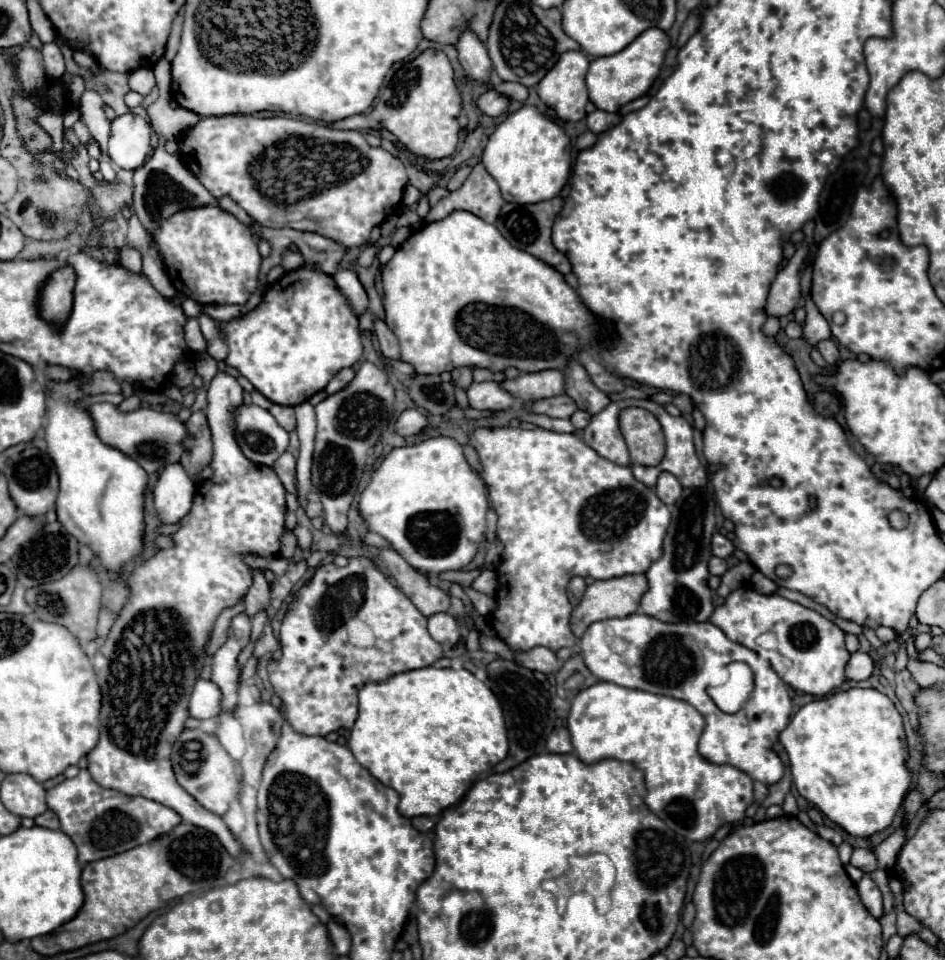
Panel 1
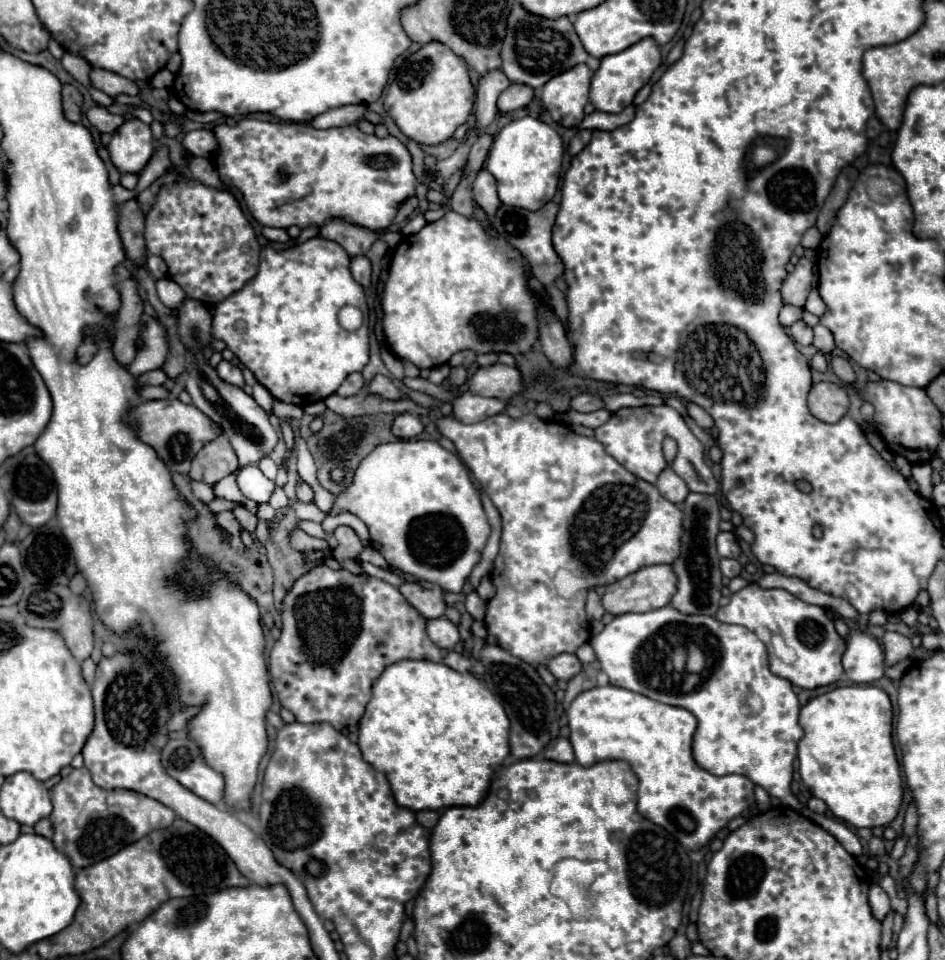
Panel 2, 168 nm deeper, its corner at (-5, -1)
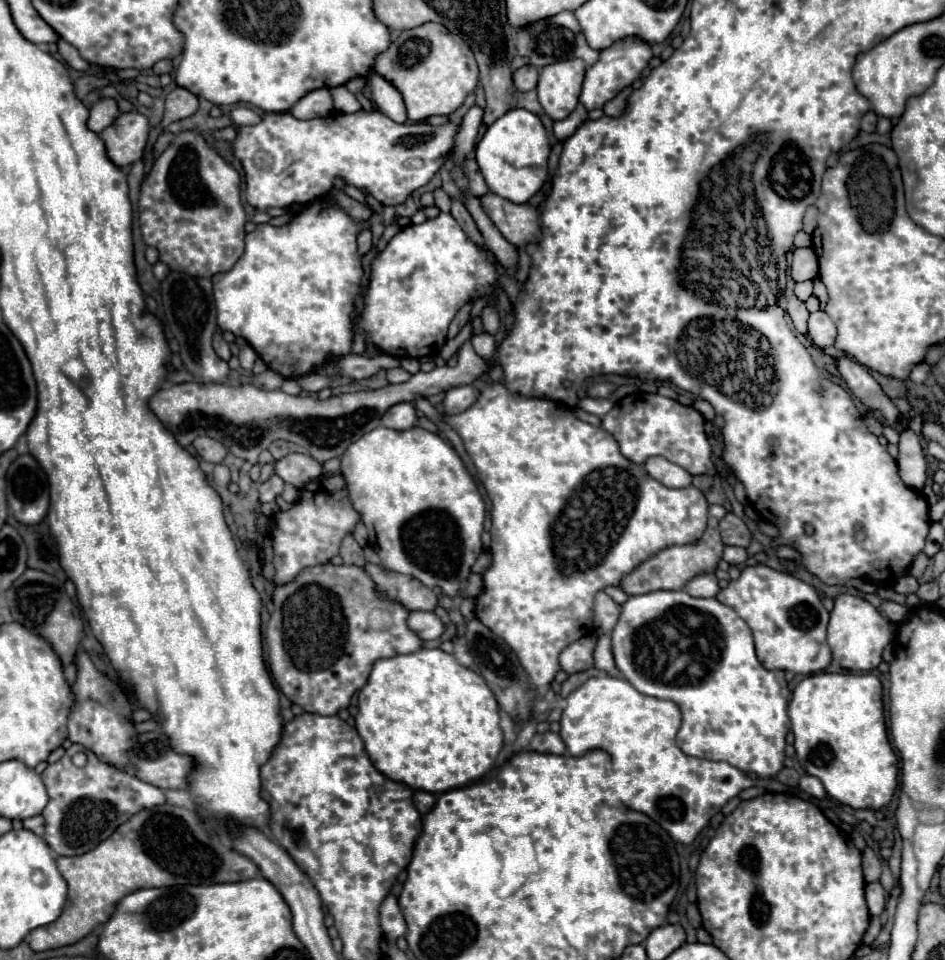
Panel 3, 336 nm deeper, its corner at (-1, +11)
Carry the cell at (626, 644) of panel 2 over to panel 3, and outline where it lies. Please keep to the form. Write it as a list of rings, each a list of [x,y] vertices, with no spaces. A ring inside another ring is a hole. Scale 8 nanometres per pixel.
[[[686,591],[630,597],[620,607],[618,623],[612,629],[612,653],[622,677],[640,693],[678,703],[682,727],[676,741],[686,755],[726,761],[760,777],[776,777],[782,771],[786,733],[790,731],[786,715],[790,689],[784,671],[768,671],[758,661],[752,631],[734,609],[716,599],[690,597]],[[680,637],[688,639],[688,649],[680,647]],[[690,659],[700,661],[706,675],[676,679]]]

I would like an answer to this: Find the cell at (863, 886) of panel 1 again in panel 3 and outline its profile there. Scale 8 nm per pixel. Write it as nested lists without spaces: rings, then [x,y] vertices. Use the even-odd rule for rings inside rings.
[[[880,881],[866,885],[866,903],[870,909],[870,915],[880,915],[886,905],[886,891],[882,889]]]

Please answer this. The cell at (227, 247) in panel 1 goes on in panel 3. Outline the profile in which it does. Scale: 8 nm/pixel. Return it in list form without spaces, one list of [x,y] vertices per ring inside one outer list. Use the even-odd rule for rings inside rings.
[[[186,131],[174,137],[168,149],[152,165],[152,171],[140,189],[140,227],[144,241],[160,251],[160,261],[172,271],[188,271],[188,275],[212,279],[220,271],[230,271],[244,253],[244,225],[246,213],[240,203],[238,171],[196,133]]]

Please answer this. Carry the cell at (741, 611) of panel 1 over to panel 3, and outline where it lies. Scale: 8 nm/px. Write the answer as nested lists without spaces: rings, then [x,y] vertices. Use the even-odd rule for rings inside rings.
[[[766,565],[746,567],[736,581],[730,581],[716,599],[732,607],[752,629],[756,655],[766,669],[782,669],[794,675],[812,675],[824,671],[832,653],[826,643],[828,611],[816,589],[794,575],[774,571]]]

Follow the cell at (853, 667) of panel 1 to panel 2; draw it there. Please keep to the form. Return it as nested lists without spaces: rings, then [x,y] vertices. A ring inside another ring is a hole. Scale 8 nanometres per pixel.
[[[854,629],[846,639],[842,665],[846,677],[854,683],[872,683],[884,677],[884,651],[878,639],[866,631]]]

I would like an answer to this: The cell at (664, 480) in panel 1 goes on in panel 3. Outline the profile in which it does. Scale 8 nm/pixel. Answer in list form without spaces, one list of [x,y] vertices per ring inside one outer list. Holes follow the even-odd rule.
[[[650,457],[644,463],[644,467],[656,481],[660,481],[666,487],[680,489],[680,487],[688,487],[692,483],[692,475],[686,469],[682,469],[680,465],[668,461],[664,457]]]

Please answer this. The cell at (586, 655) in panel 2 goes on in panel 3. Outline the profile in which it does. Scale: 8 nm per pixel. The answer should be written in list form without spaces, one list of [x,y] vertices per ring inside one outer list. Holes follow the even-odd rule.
[[[600,635],[596,639],[596,649],[594,649],[594,665],[608,675],[616,675],[616,665],[612,657],[612,647],[610,647],[610,635]]]

